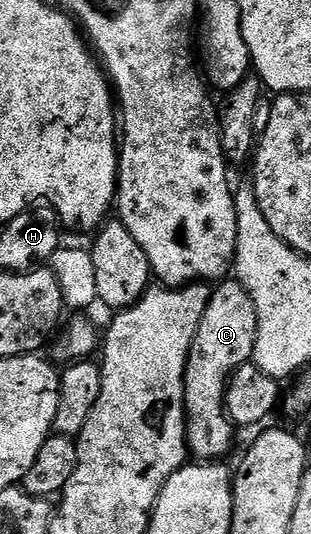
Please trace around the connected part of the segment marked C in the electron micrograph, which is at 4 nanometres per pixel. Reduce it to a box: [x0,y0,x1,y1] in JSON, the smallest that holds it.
[184,278,258,462]

